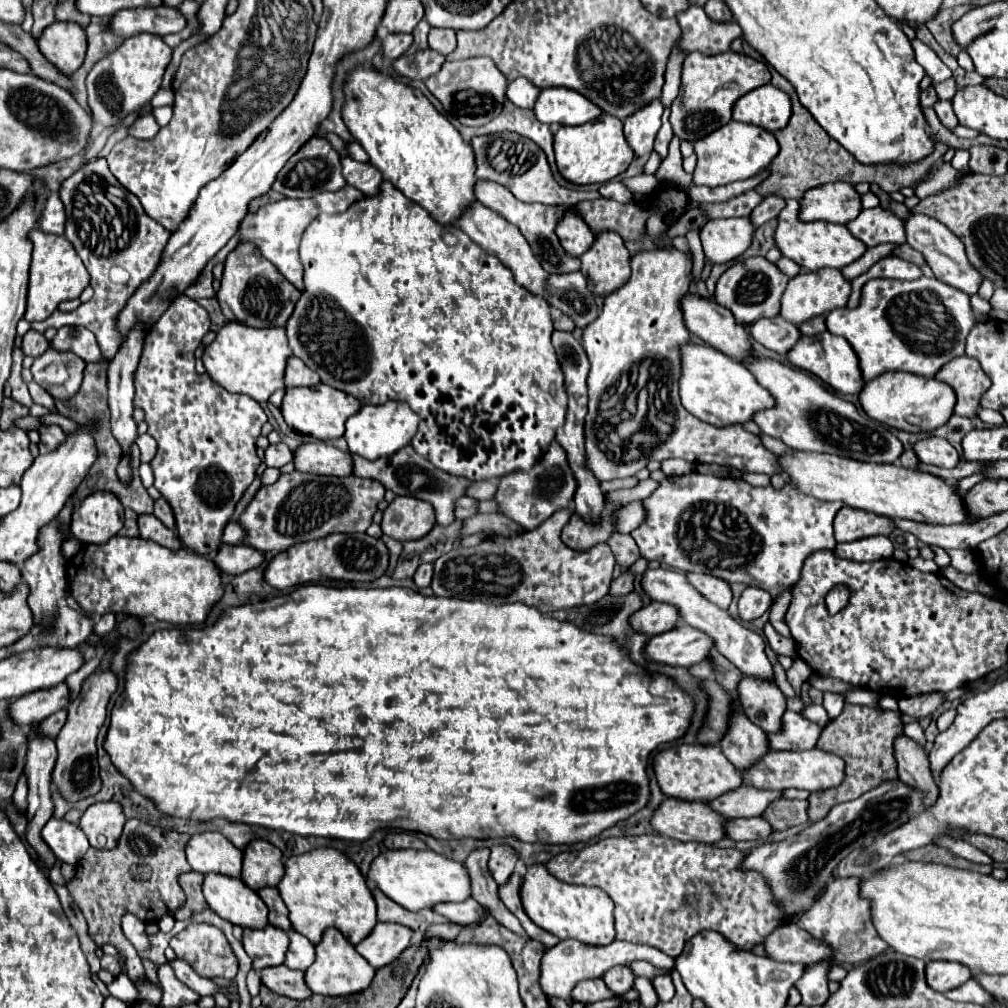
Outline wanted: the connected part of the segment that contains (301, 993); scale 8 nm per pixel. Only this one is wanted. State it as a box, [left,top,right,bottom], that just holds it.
[261,964,311,1000]

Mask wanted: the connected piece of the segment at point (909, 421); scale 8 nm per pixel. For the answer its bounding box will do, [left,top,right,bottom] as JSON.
[859,372,955,432]

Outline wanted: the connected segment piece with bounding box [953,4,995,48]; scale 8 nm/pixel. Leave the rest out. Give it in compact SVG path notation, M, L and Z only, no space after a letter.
M987 4L987 6L979 6L979 8L967 12L965 16L961 16L953 24L953 34L955 34L955 40L965 48L979 34L985 34L987 30L991 30L993 24L995 24L995 20L991 18L991 4Z

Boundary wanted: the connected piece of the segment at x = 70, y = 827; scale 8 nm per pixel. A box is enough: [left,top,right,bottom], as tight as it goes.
[41,818,89,864]

